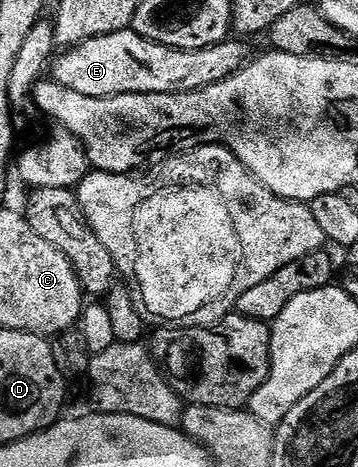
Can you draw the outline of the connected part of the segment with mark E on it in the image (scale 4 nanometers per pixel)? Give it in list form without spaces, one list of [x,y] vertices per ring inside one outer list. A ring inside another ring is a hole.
[[[130,30],[114,32],[82,40],[74,48],[66,49],[62,53],[63,57],[60,55],[54,61],[53,78],[61,86],[77,90],[77,94],[85,94],[89,98],[138,92],[198,92],[200,88],[208,88],[210,84],[221,82],[243,69],[243,65],[249,59],[249,53],[242,43],[246,44],[242,39],[228,38],[217,46],[186,52],[161,46],[157,42],[149,42],[141,38],[141,34]]]

